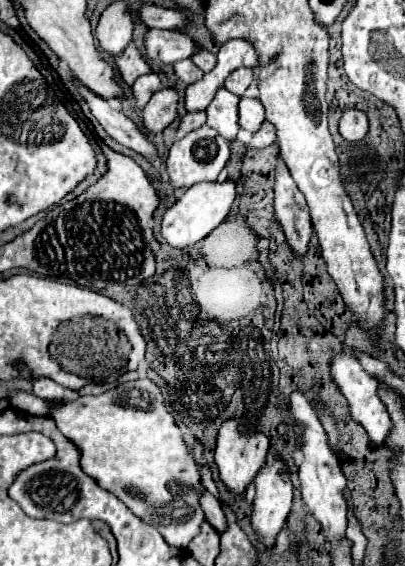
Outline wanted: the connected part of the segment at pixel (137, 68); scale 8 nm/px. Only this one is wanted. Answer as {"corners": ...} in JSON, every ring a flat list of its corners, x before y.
{"corners":[[129,43,125,47,125,51,119,57,115,57,115,65,117,65,117,71,119,71,121,83,125,87,131,87,137,77,141,77,141,75,151,71,149,63,143,59,143,55,135,47,135,43]]}

